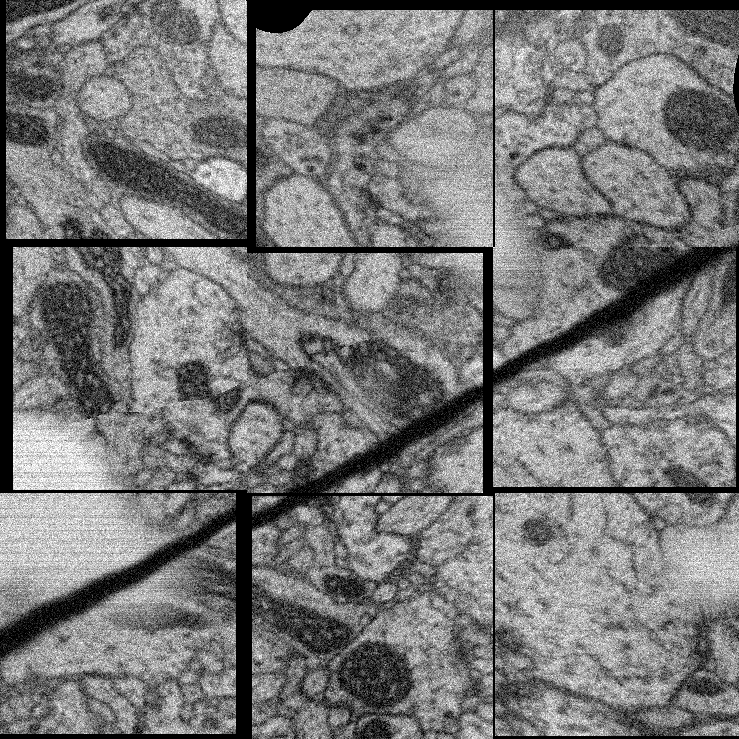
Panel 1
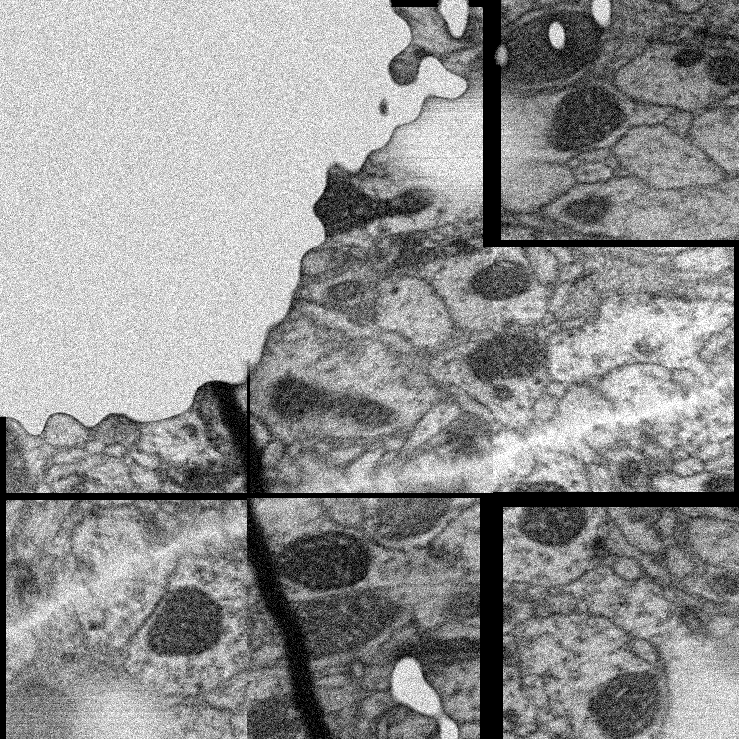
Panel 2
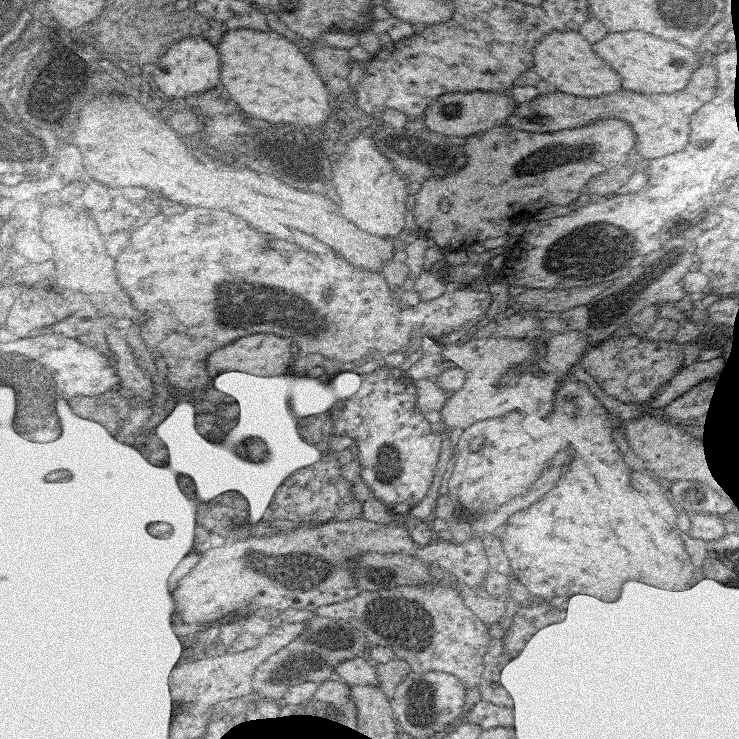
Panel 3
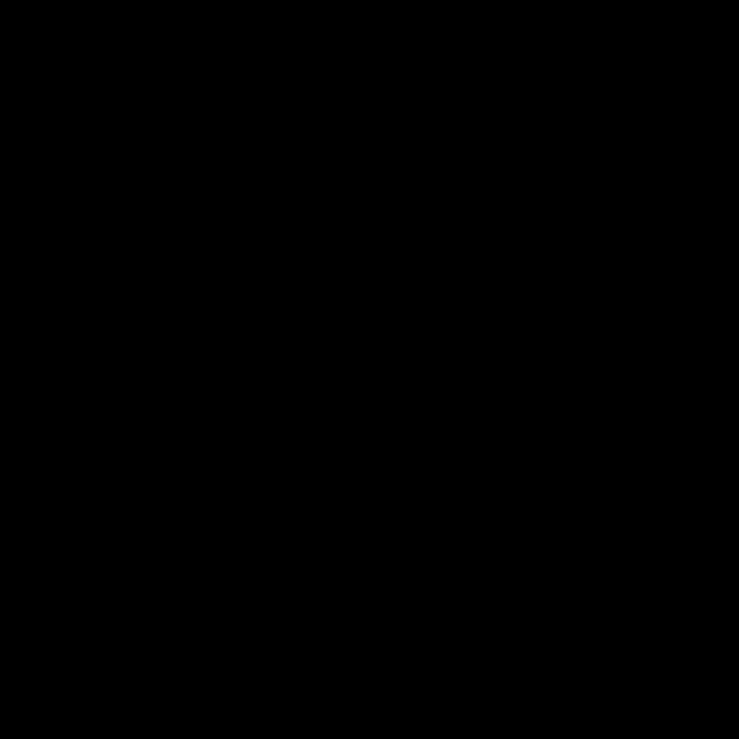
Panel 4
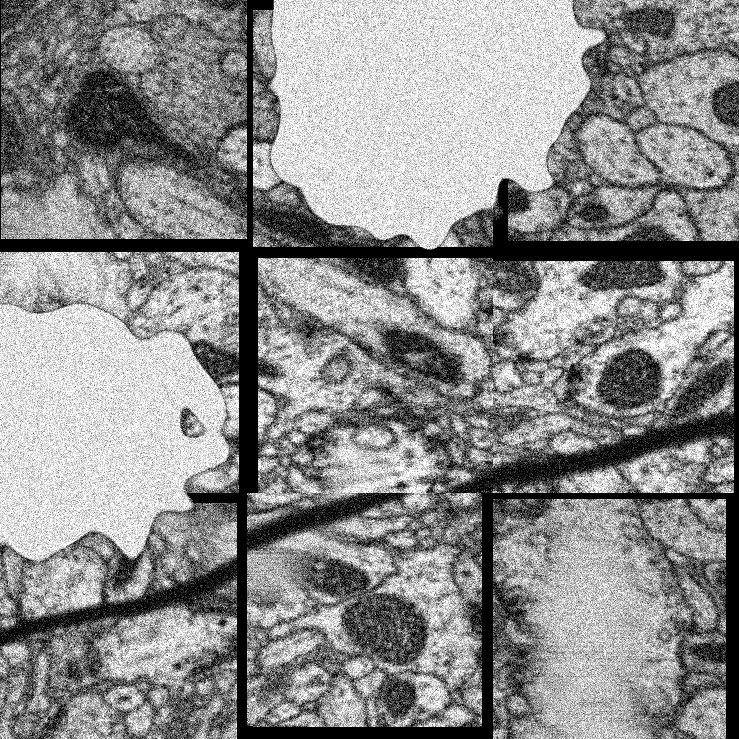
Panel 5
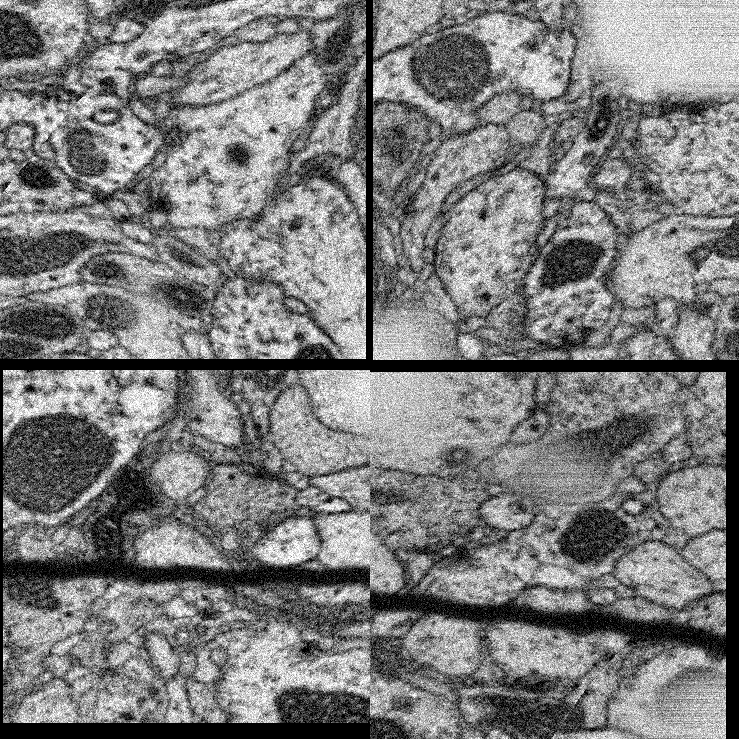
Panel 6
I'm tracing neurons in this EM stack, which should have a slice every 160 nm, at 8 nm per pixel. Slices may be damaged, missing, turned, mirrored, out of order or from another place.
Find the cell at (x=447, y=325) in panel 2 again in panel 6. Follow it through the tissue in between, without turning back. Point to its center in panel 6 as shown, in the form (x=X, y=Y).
(x=446, y=639)

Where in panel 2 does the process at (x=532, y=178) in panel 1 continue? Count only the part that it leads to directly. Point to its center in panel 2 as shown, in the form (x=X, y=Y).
(x=664, y=160)

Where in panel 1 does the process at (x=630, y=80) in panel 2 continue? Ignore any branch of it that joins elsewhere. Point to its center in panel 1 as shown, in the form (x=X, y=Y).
(x=672, y=112)

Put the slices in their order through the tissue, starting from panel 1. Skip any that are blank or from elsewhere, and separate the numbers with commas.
1, 5, 3, 6, 2

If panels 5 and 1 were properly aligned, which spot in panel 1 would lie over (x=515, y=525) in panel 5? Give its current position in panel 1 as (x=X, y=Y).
(x=505, y=552)

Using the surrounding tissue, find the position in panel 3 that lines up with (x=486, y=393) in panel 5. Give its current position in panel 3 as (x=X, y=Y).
(x=406, y=288)

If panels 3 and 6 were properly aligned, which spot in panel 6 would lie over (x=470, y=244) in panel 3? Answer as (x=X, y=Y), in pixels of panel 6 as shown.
(x=550, y=686)

